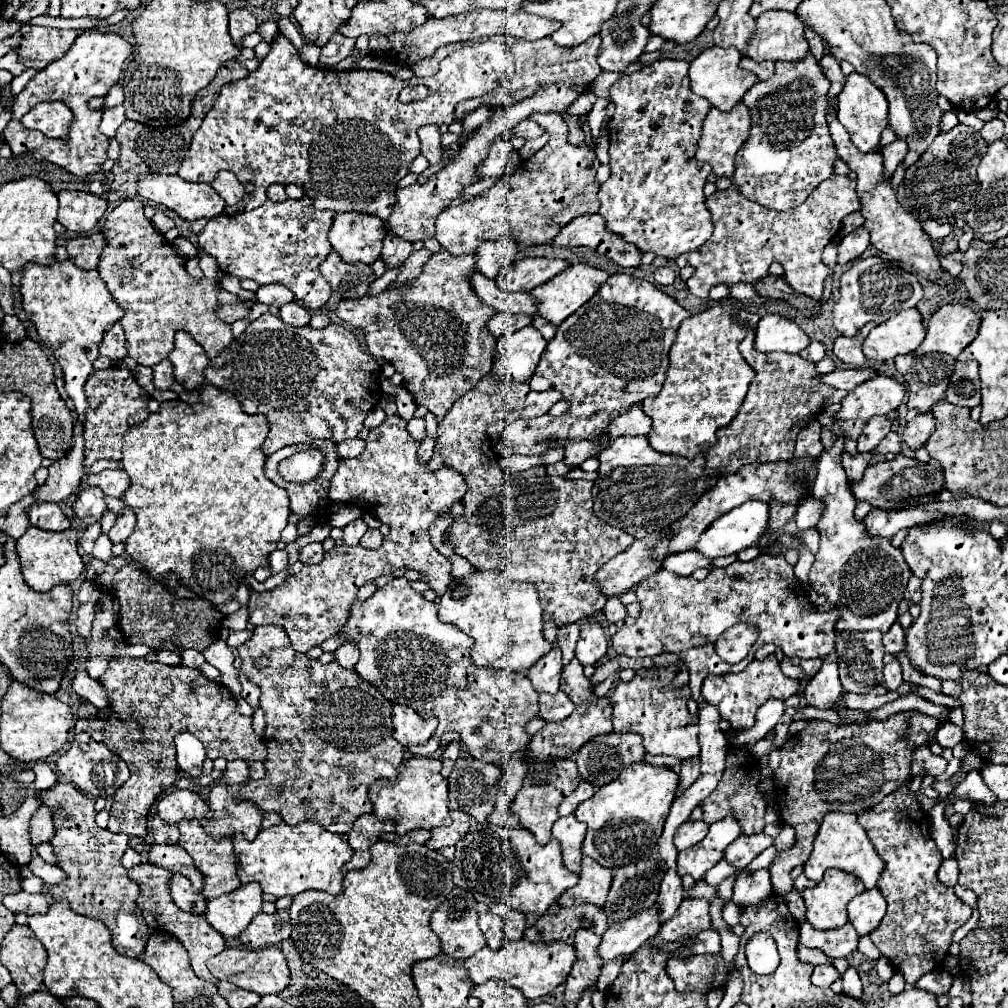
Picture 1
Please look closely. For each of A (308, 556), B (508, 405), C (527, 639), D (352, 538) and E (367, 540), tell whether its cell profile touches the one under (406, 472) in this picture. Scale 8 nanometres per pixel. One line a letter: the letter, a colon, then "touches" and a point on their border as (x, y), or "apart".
A: touches (316, 563)
B: touches (456, 472)
C: touches (447, 586)
D: touches (351, 545)
E: touches (372, 548)

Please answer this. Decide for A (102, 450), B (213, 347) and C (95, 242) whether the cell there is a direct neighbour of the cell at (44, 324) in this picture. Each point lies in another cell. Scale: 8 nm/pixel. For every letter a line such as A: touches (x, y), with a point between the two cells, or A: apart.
A: touches (85, 397)
B: touches (111, 294)
C: touches (80, 267)

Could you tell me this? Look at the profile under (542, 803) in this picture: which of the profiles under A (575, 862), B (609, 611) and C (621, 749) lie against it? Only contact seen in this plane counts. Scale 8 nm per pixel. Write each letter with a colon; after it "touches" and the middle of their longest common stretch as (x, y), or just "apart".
A: touches (553, 826)
B: apart
C: touches (577, 769)

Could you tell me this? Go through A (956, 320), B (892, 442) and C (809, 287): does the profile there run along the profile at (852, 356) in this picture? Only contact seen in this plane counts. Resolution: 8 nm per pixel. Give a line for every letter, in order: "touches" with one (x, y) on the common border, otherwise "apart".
A: apart
B: apart
C: apart

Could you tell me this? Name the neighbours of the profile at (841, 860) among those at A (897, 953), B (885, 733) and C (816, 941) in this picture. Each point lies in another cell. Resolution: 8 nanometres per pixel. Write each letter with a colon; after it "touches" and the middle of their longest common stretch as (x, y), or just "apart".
A: touches (873, 847)
B: touches (820, 825)
C: apart

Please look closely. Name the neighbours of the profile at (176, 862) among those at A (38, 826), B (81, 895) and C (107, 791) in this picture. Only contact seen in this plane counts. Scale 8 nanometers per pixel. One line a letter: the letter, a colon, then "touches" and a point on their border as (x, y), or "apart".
A: apart
B: apart
C: apart

